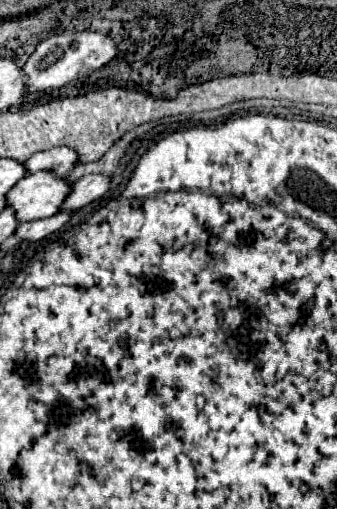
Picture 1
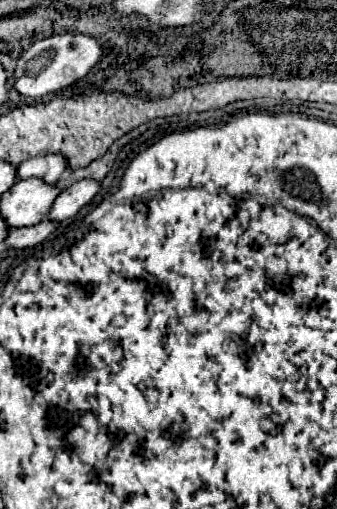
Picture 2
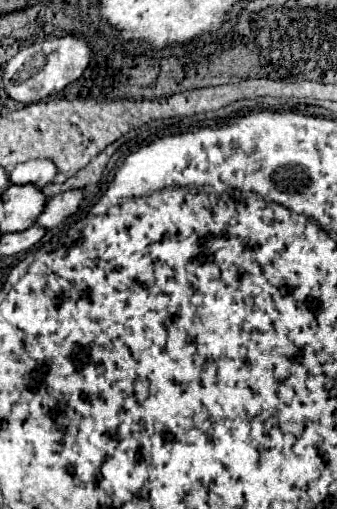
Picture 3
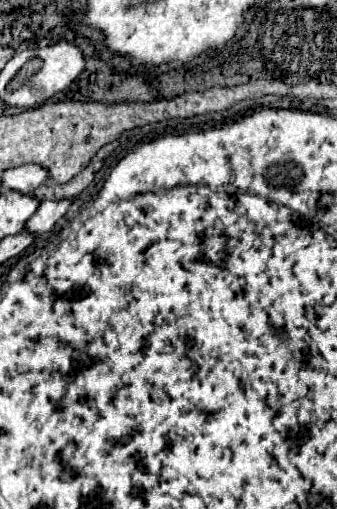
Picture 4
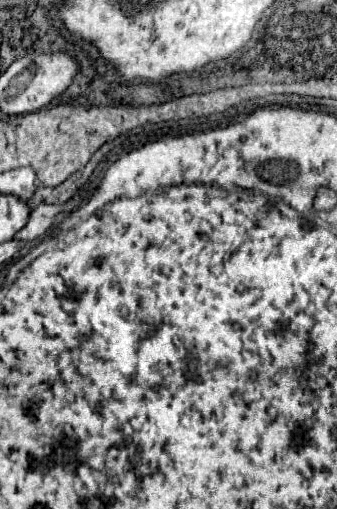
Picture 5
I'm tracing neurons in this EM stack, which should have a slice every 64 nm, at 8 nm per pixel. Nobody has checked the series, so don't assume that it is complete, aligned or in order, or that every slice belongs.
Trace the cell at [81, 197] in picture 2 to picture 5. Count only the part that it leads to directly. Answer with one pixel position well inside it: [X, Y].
[41, 219]

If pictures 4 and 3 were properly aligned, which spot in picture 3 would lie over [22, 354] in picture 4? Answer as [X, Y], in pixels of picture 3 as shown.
[22, 354]

